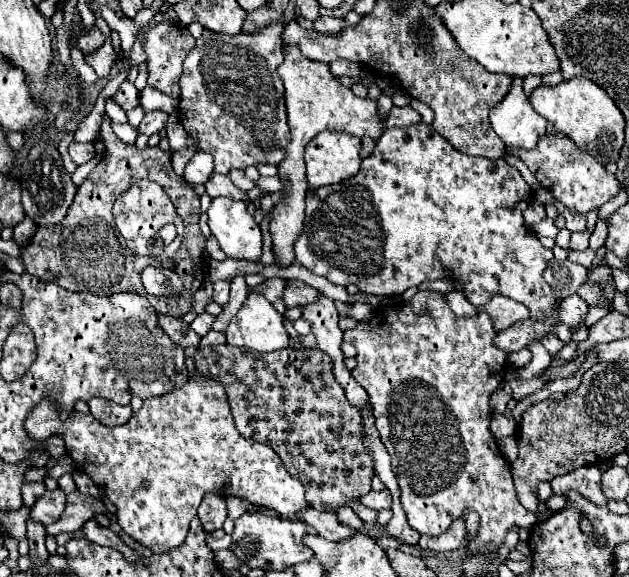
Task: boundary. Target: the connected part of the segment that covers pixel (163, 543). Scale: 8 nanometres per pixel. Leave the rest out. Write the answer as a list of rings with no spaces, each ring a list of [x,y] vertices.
[[[198,371],[190,373],[188,383],[174,393],[146,399],[142,409],[136,411],[130,421],[120,427],[106,427],[94,415],[84,415],[74,409],[66,419],[62,419],[60,415],[62,411],[60,407],[56,407],[56,401],[44,397],[28,413],[24,429],[36,441],[46,441],[56,435],[62,437],[68,455],[76,463],[76,469],[86,473],[98,485],[106,487],[106,497],[116,507],[118,525],[132,539],[136,539],[144,547],[150,547],[154,553],[164,553],[178,547],[184,541],[190,521],[196,517],[196,509],[202,499],[208,493],[226,493],[226,483],[228,495],[246,499],[256,507],[274,509],[282,517],[308,507],[304,499],[304,487],[284,469],[282,459],[272,451],[272,447],[254,439],[246,439],[238,433],[224,387],[208,377],[202,377]]]

